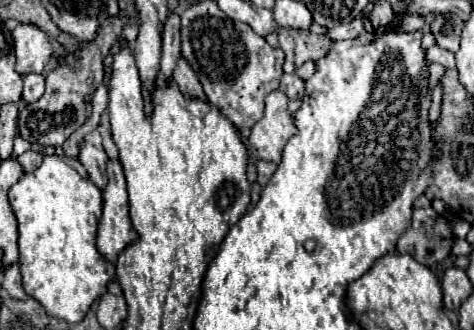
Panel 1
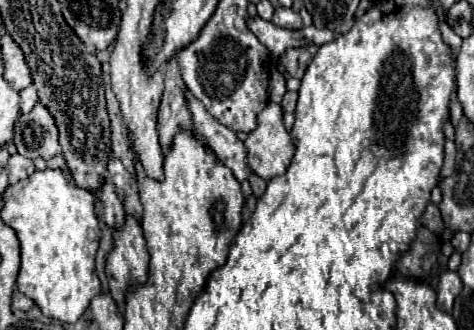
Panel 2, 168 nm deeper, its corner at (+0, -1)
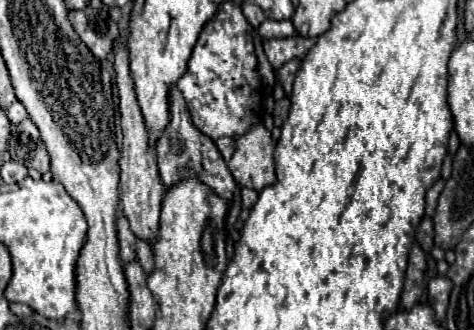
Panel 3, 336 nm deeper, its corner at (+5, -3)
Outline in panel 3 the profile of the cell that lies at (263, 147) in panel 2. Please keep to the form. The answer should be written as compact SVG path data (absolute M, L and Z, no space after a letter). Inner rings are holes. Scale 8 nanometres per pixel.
M256 122L236 140L236 152L228 162L234 180L256 192L274 184L274 148L276 144L270 130L262 122Z

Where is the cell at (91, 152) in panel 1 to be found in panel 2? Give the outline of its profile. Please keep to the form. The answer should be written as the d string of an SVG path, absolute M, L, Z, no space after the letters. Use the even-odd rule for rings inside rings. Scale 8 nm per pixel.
M105 182L99 190L99 202L103 204L103 212L101 212L101 218L105 220L105 224L109 228L115 228L115 230L121 230L123 228L123 222L125 222L125 210L123 210L123 204L121 200L117 198L115 194L115 186L111 182Z

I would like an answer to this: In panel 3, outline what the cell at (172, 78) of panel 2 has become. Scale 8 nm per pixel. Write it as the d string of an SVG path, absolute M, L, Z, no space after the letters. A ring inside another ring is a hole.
M172 86L168 100L170 100L170 122L162 130L162 134L160 134L160 138L156 140L156 146L154 146L162 182L166 184L166 188L170 188L172 184L176 184L182 178L198 176L218 196L222 196L222 198L226 198L230 202L234 190L238 188L238 184L232 178L226 162L222 160L222 154L218 152L214 140L210 140L208 136L198 132L198 128L194 128L194 124L190 120L190 112L186 108L186 100L182 100L182 92L178 92L176 86Z

